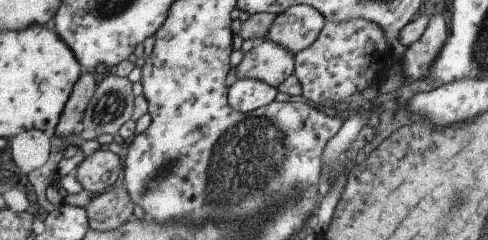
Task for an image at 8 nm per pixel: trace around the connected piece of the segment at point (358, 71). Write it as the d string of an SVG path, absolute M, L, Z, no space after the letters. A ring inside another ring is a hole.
M353 18L349 22L326 21L317 38L293 57L292 75L299 82L300 95L309 102L347 106L349 98L354 94L361 96L367 82L377 76L377 72L383 68L383 60L389 60L379 48L387 46L386 40L385 32L369 20Z

